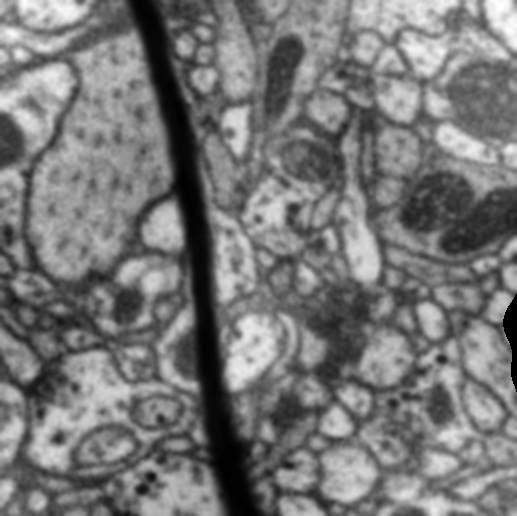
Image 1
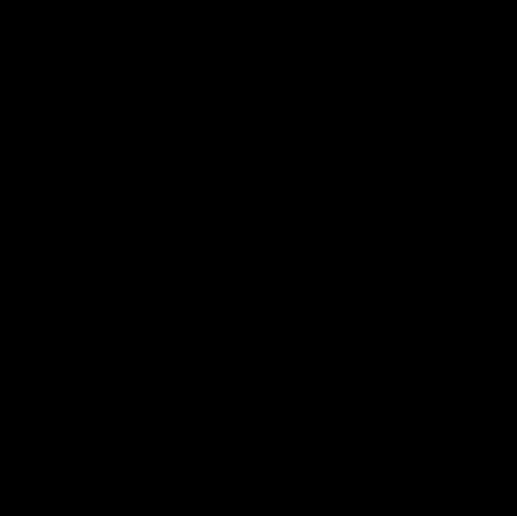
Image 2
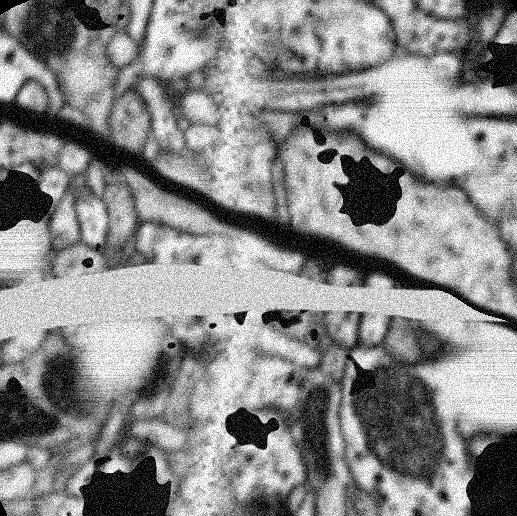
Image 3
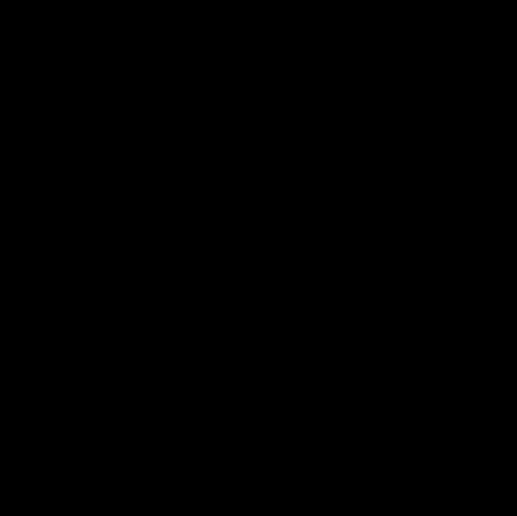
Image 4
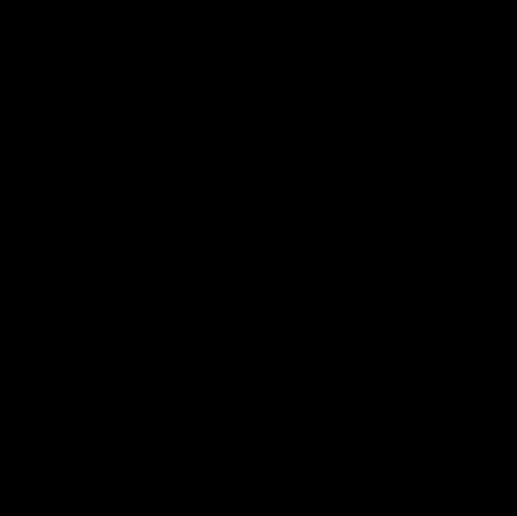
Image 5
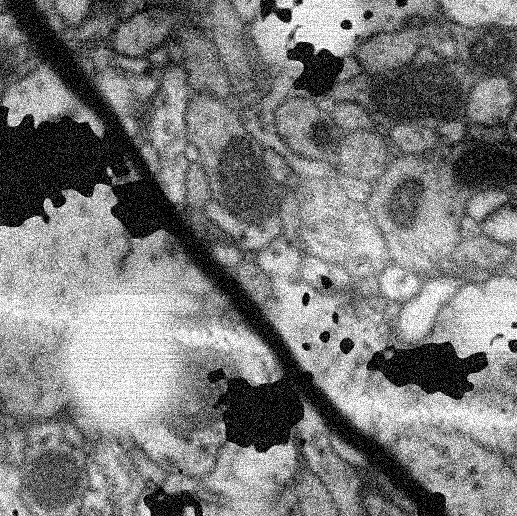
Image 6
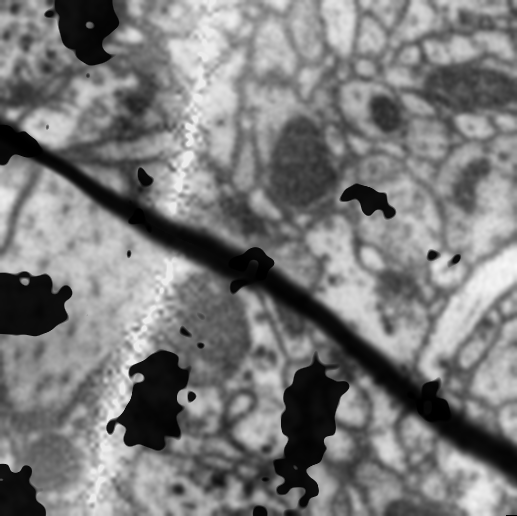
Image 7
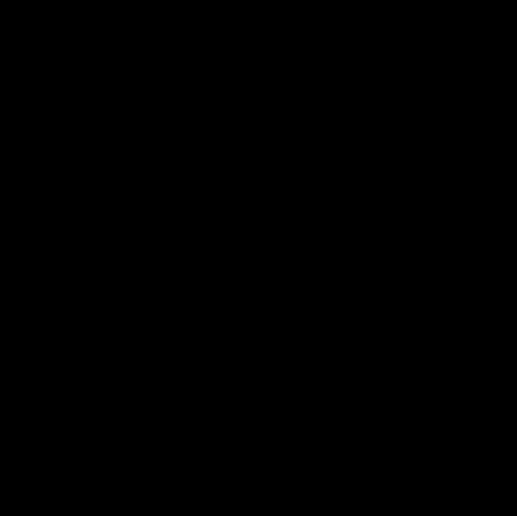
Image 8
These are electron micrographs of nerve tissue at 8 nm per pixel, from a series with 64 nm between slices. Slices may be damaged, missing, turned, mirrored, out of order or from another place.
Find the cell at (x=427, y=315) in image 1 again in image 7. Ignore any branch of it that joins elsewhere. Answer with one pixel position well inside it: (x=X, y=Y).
(x=447, y=272)

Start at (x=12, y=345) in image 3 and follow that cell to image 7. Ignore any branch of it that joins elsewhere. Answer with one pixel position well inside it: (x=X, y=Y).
(x=474, y=127)

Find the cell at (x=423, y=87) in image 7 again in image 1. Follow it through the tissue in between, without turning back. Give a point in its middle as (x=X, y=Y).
(x=502, y=102)

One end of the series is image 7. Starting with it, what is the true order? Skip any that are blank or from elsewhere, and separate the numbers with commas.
7, 6, 3, 1

